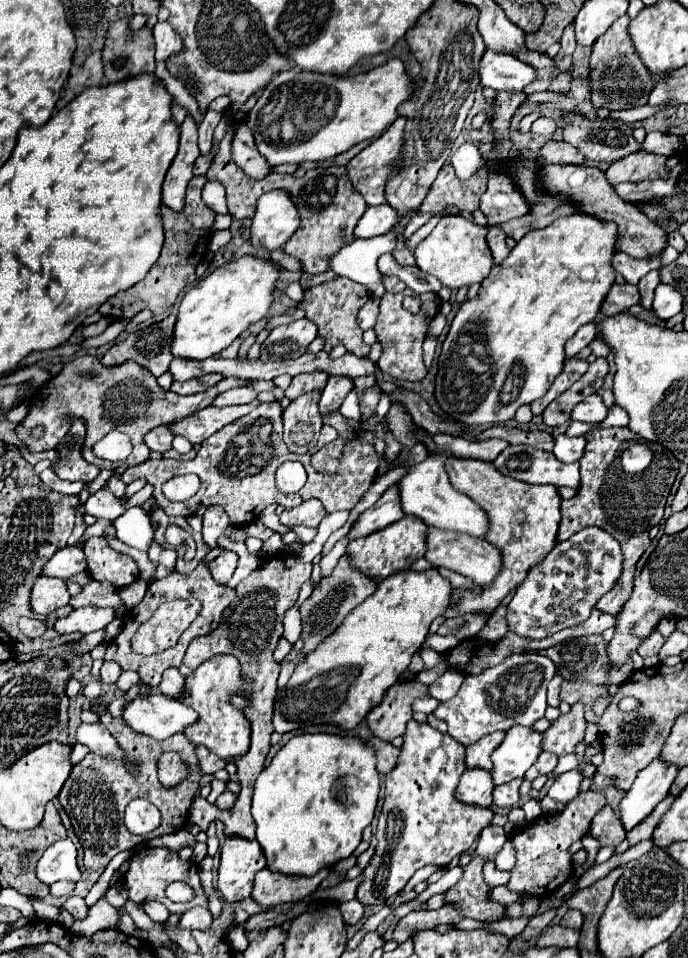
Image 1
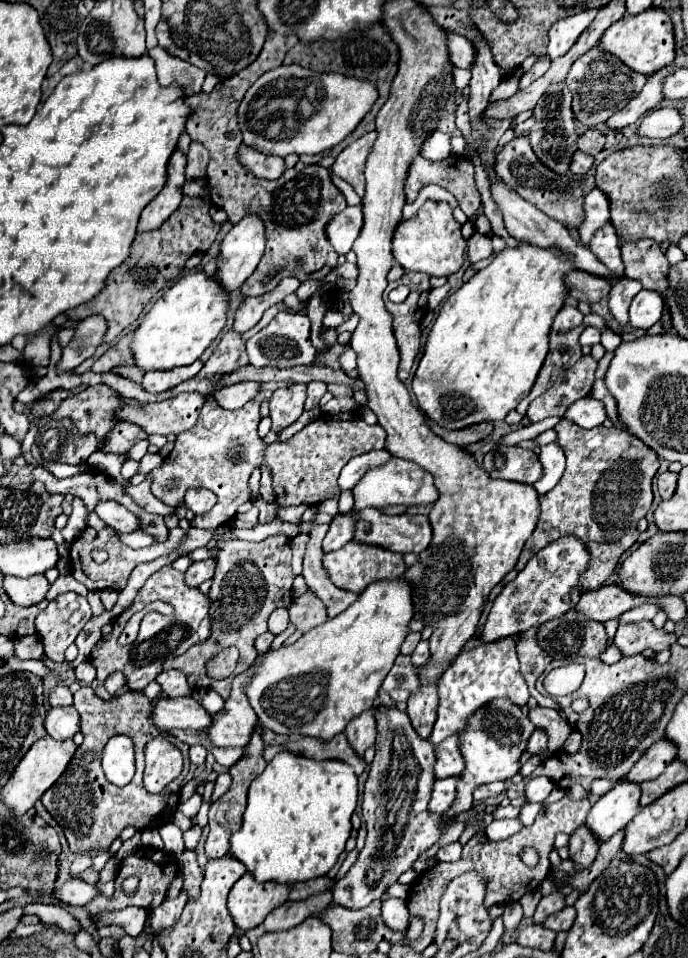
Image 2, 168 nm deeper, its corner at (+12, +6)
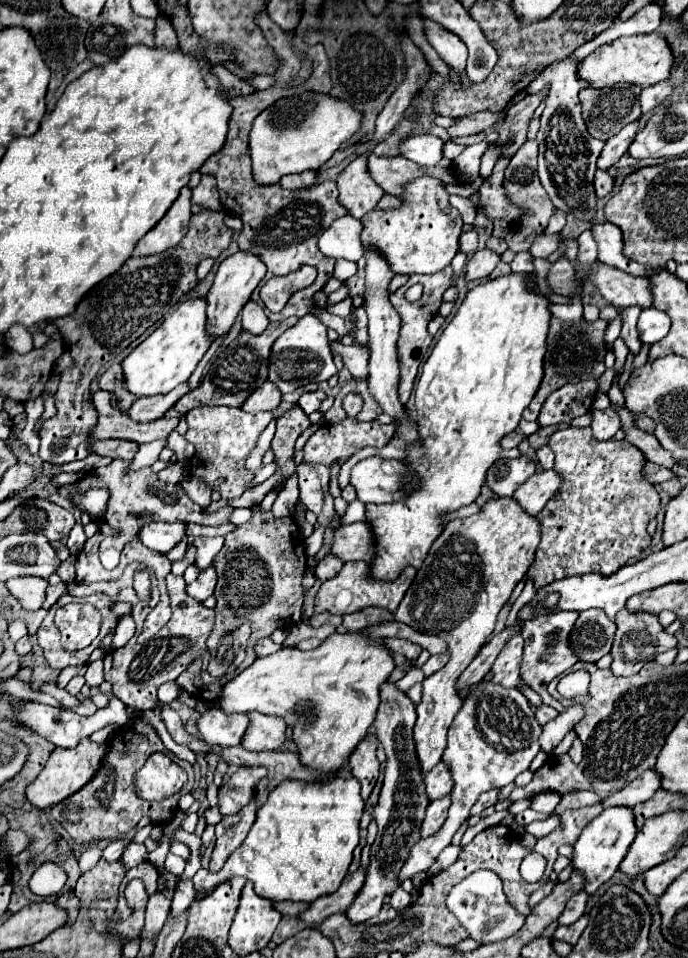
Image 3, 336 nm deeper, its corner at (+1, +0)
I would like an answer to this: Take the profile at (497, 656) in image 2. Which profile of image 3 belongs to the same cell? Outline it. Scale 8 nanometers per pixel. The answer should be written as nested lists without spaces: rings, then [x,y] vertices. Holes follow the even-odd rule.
[[[513,634],[513,638],[507,640],[505,648],[497,656],[493,664],[493,680],[499,682],[507,688],[519,688],[521,676],[519,676],[519,664],[521,664],[521,654],[523,654],[523,638],[521,634]]]

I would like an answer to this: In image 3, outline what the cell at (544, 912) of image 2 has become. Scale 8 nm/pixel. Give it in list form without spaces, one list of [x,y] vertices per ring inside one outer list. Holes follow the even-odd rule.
[[[579,890],[579,892],[577,892],[577,894],[567,902],[565,912],[559,916],[559,924],[569,926],[569,924],[573,924],[575,920],[579,920],[579,918],[583,916],[583,912],[585,912],[587,898],[589,898],[589,894],[587,894],[585,890]]]

